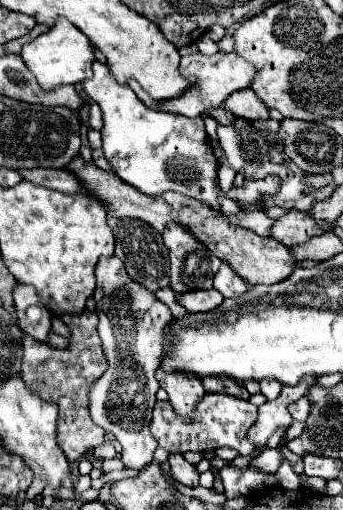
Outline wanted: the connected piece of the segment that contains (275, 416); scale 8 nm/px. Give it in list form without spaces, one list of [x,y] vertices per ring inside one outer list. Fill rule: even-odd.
[[[303,377],[299,381],[299,385],[295,387],[283,387],[281,395],[273,401],[267,401],[265,405],[259,407],[259,417],[255,421],[255,425],[249,427],[247,431],[247,439],[251,439],[251,443],[255,443],[255,449],[251,453],[251,457],[257,457],[263,449],[269,447],[279,447],[281,443],[281,435],[283,431],[291,425],[291,415],[287,411],[287,407],[297,401],[299,397],[307,395],[309,387],[315,383],[315,377]]]

